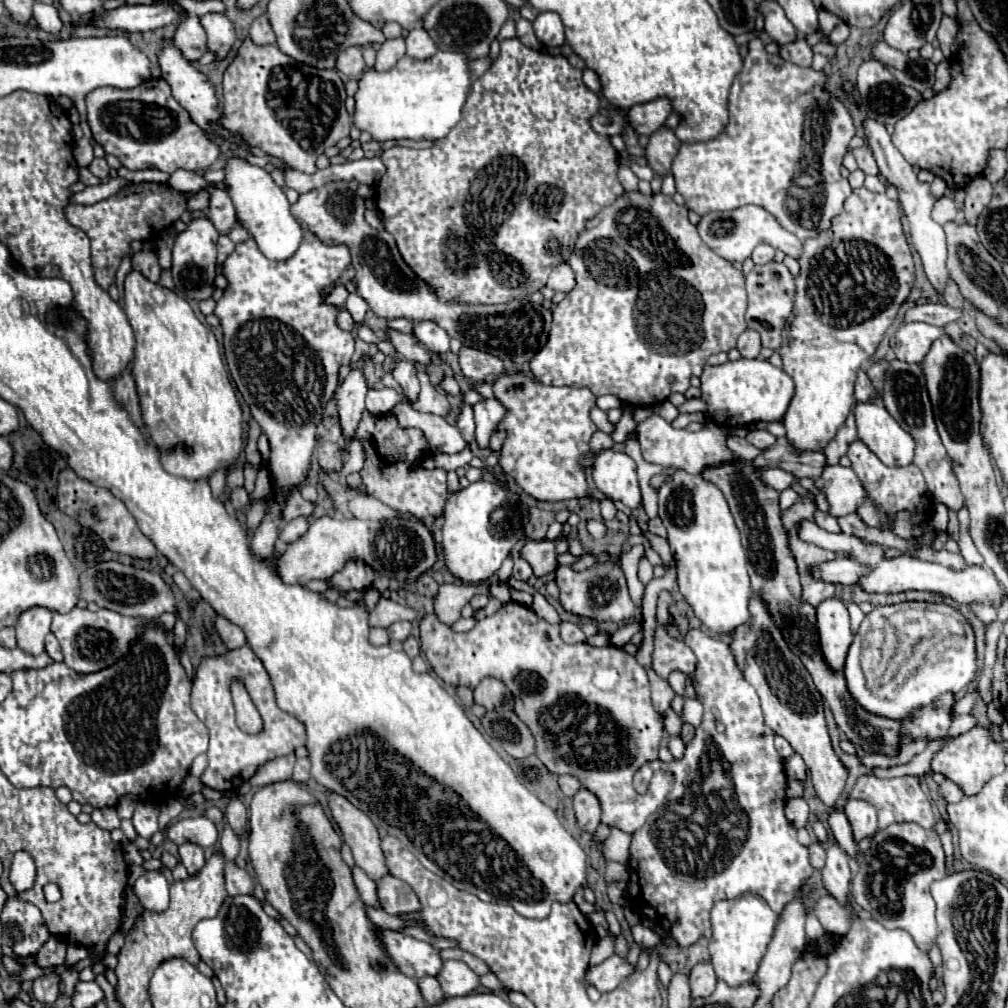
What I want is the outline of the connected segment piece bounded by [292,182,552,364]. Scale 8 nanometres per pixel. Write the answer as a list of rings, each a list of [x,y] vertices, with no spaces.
[[[330,182],[326,186],[310,190],[308,194],[300,194],[298,202],[292,206],[292,214],[300,220],[300,224],[316,232],[320,240],[326,244],[348,244],[352,266],[356,268],[356,292],[368,302],[370,310],[376,316],[382,316],[386,320],[408,318],[412,322],[432,320],[440,324],[440,328],[444,328],[450,338],[462,340],[464,346],[472,344],[476,350],[490,352],[502,360],[510,358],[516,364],[532,360],[532,356],[544,348],[552,324],[550,310],[544,306],[536,308],[530,300],[512,300],[494,306],[460,306],[436,300],[428,284],[424,284],[404,264],[394,238],[386,230],[380,232],[366,222],[364,210],[364,200],[348,186],[348,182]]]

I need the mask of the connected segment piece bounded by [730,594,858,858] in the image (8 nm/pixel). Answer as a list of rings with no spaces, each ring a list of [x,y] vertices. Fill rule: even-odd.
[[[758,594],[750,596],[748,610],[750,610],[750,620],[738,626],[730,634],[732,636],[730,650],[736,660],[736,666],[740,668],[742,676],[756,688],[766,724],[778,736],[786,738],[790,746],[804,758],[806,766],[810,768],[816,796],[830,808],[828,824],[834,834],[834,840],[850,858],[858,858],[858,842],[854,840],[852,826],[844,810],[836,806],[836,800],[840,798],[848,780],[848,768],[842,764],[842,760],[832,748],[830,734],[826,728],[826,718],[824,718],[822,696],[816,690],[812,676],[804,670],[802,662],[790,652],[788,644],[782,642],[782,632],[776,626],[766,602]]]

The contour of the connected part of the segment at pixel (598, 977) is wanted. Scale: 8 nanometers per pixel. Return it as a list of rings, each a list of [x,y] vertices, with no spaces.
[[[614,954],[610,958],[606,958],[604,962],[590,966],[584,982],[588,986],[594,986],[598,992],[610,992],[632,972],[634,972],[634,966],[630,966],[624,958]]]

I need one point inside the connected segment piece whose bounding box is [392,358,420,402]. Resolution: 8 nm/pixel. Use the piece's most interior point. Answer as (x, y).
(405, 372)

